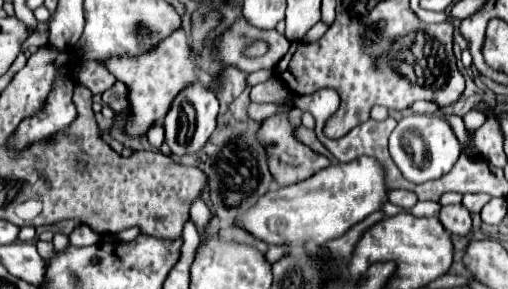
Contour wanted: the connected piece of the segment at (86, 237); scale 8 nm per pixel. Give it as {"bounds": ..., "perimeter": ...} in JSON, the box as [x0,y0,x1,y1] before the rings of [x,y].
{"bounds":[70,222,104,246],"perimeter":[[[80,222],[72,232],[70,232],[70,244],[74,246],[90,246],[90,244],[98,244],[104,238],[104,234],[92,230],[88,224]]]}

